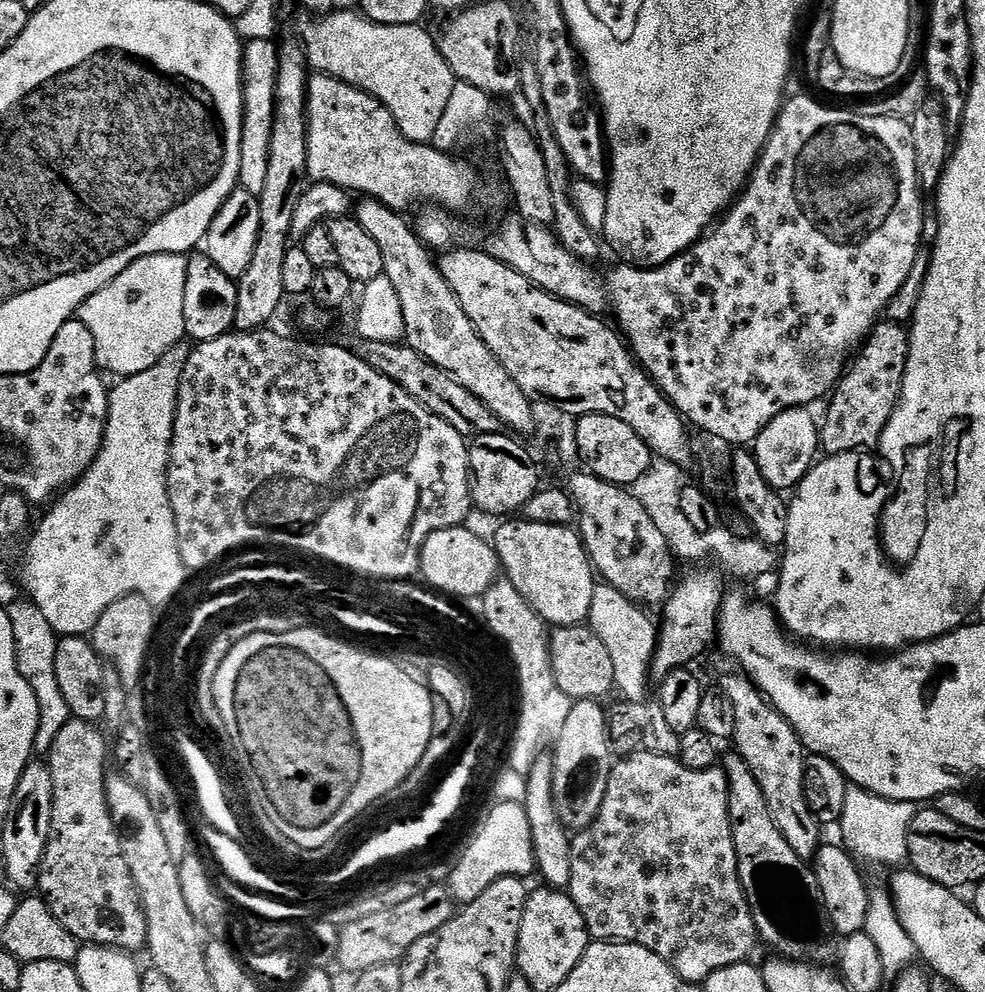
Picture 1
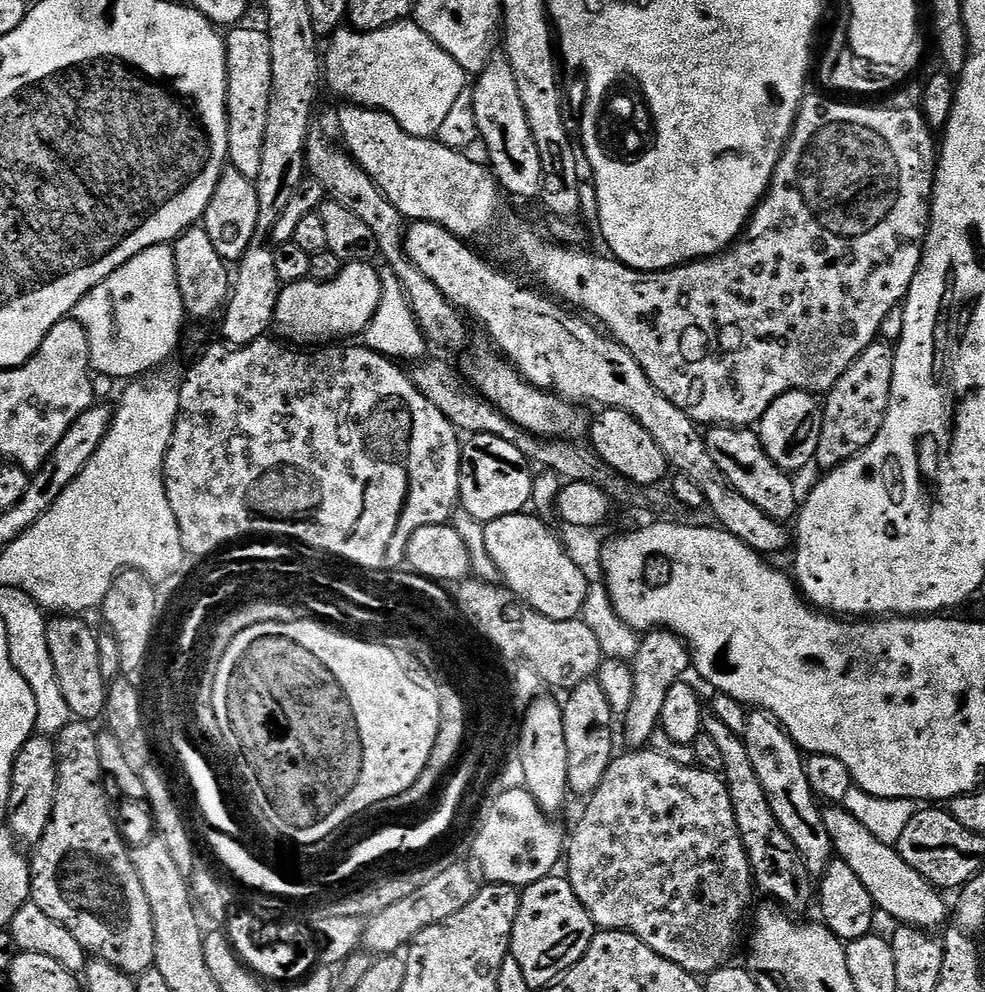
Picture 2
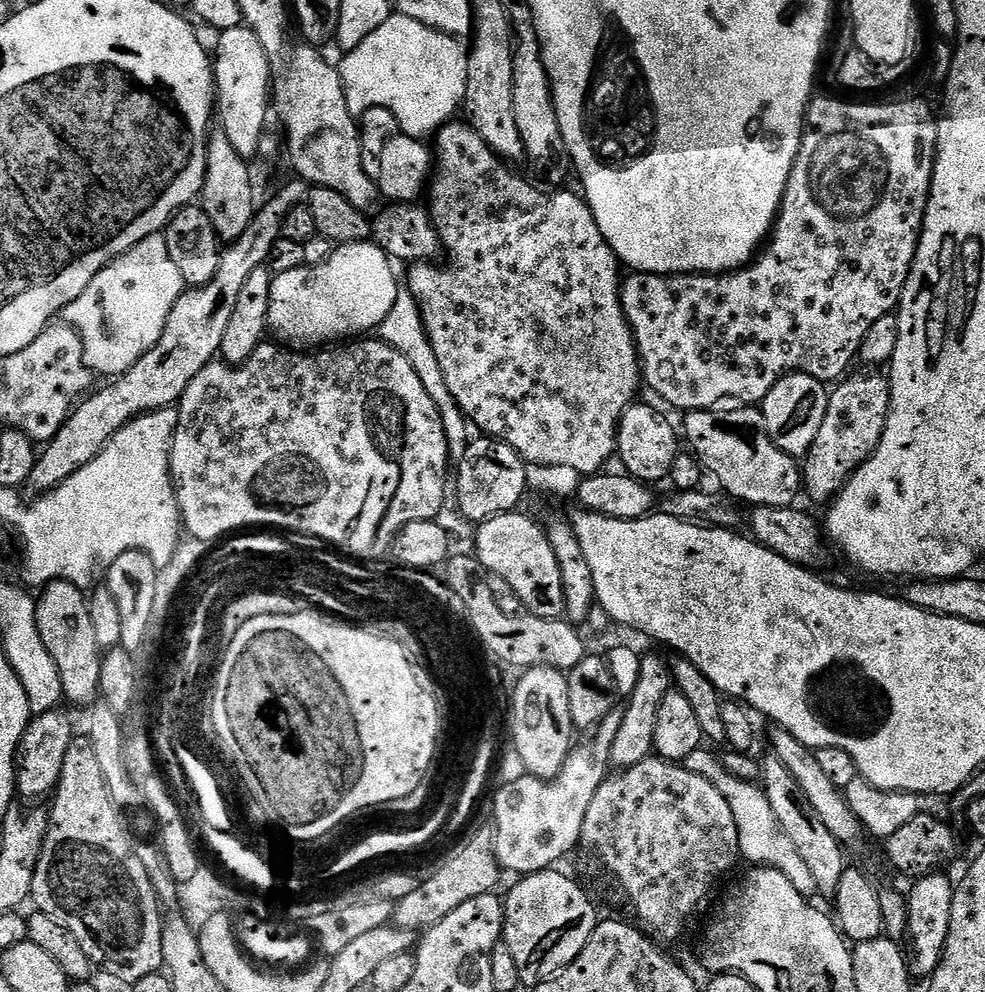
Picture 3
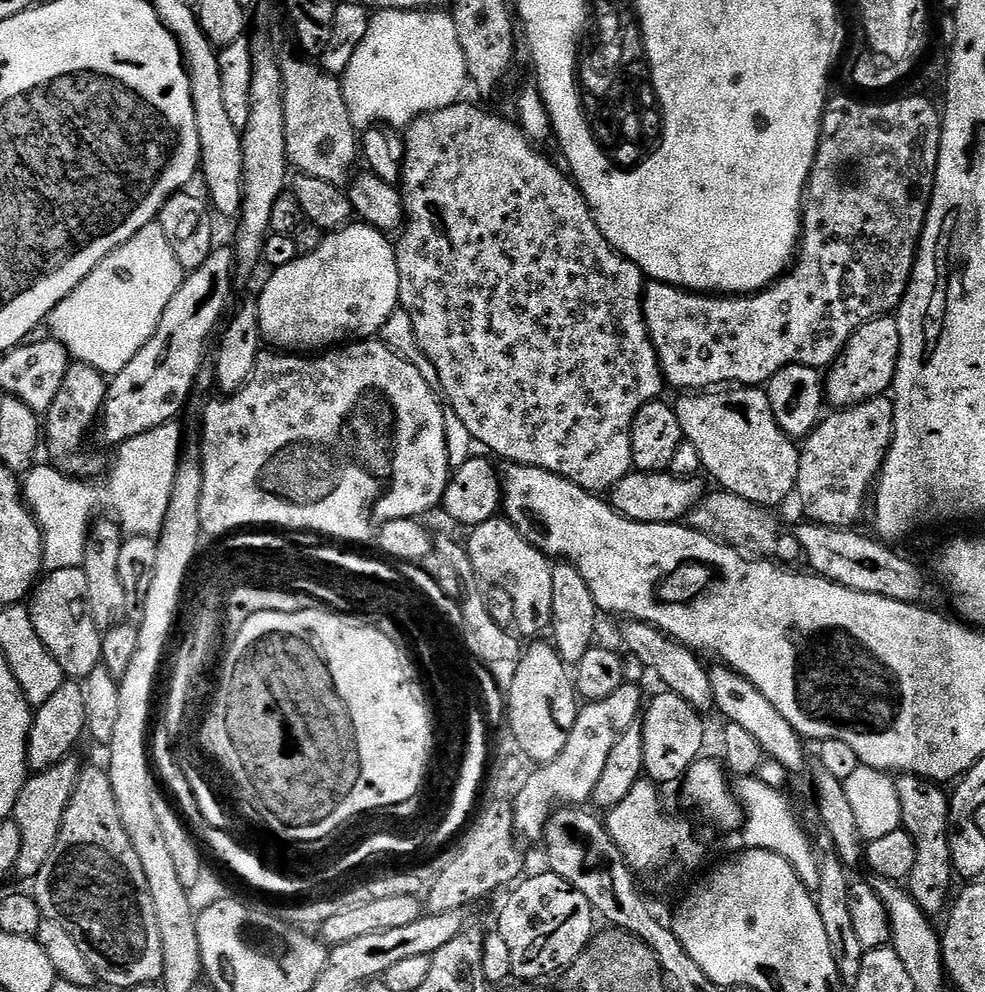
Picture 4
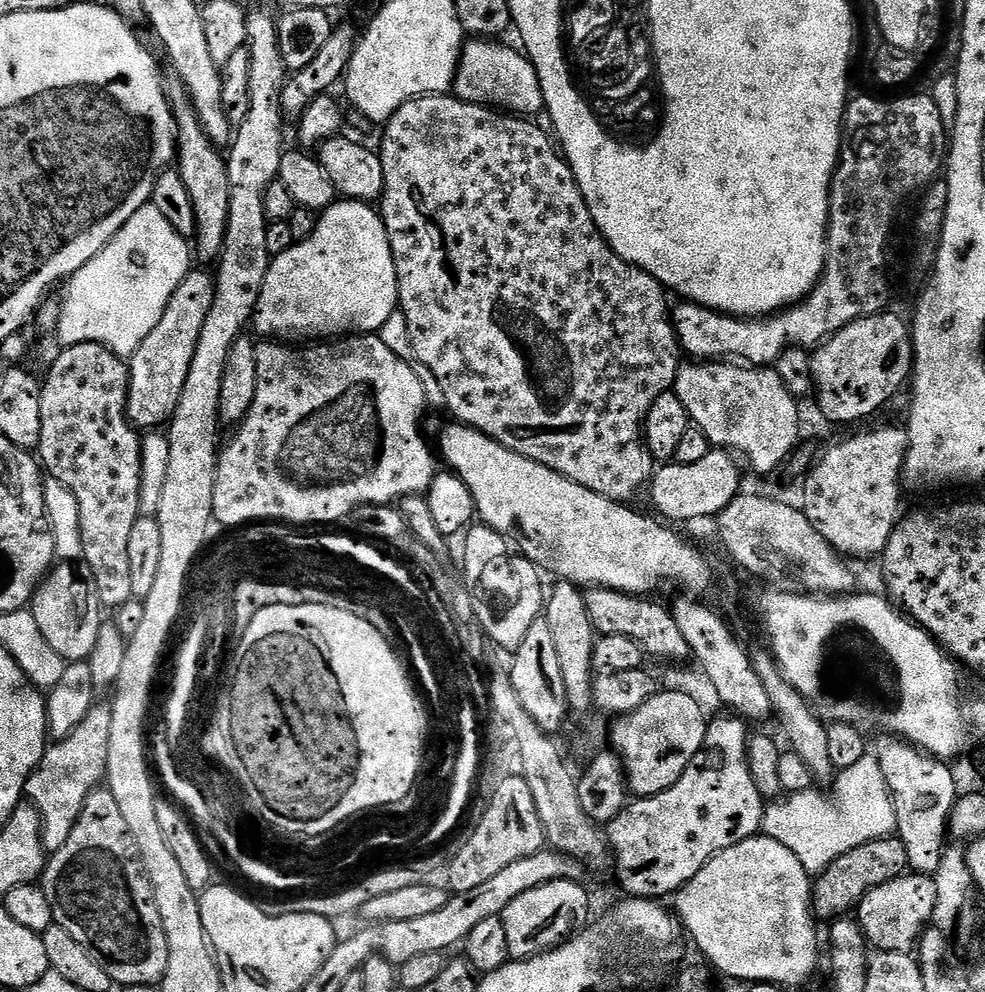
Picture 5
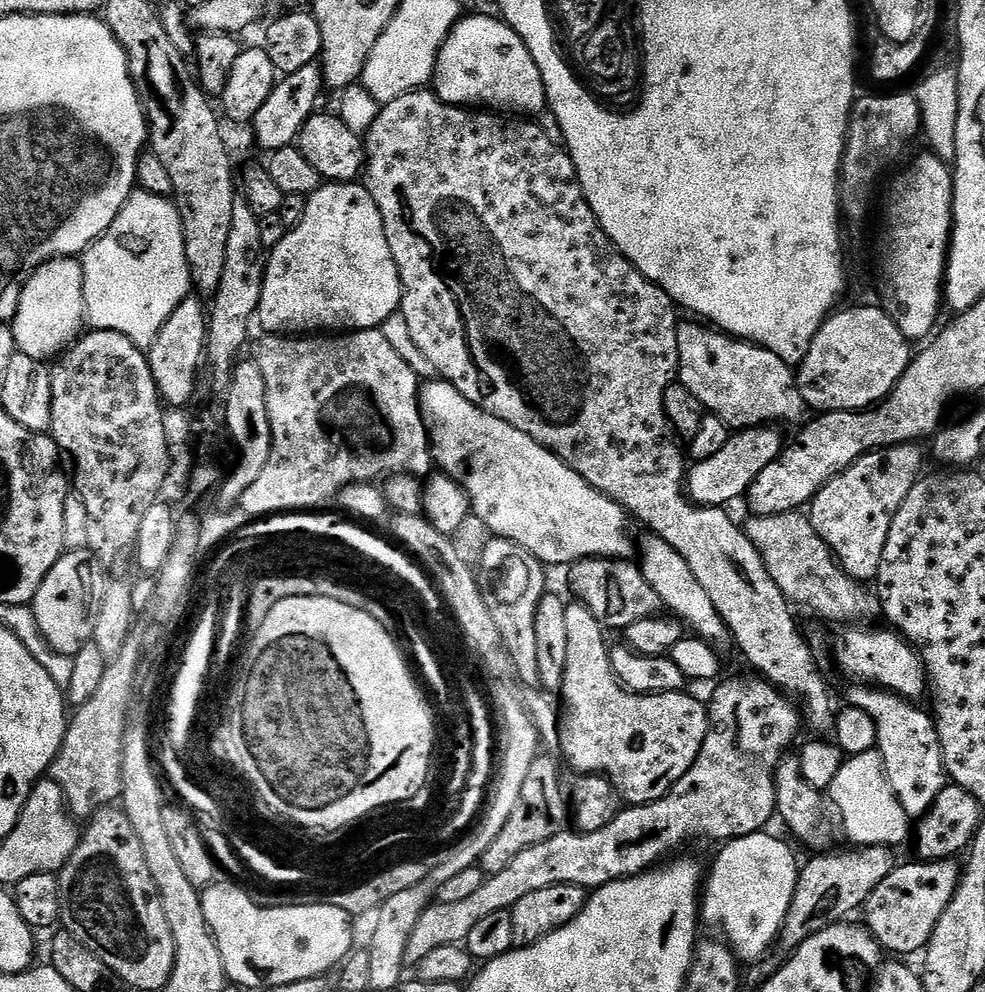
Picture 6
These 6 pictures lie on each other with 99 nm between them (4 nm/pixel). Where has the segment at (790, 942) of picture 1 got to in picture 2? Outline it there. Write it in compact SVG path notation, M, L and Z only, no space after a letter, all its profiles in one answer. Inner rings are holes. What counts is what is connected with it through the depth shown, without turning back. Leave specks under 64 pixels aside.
M708 714L704 717L703 735L714 738L718 745L718 754L722 758L722 776L728 786L730 802L734 806L734 818L738 822L740 837L752 864L752 875L757 889L760 888L768 896L773 896L781 909L792 914L804 912L814 904L814 878L806 870L794 842L782 830L778 818L774 818L774 810L770 810L770 802L766 798L766 790L762 790L762 782L758 782L758 774L754 771L754 762L750 762L750 754L746 750L742 737L734 734L734 730L722 722L722 718Z

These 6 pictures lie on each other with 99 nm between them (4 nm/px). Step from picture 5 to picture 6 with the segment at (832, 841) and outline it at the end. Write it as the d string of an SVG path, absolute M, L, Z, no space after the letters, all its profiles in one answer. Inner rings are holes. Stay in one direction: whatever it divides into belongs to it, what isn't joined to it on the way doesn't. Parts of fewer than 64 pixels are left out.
M873 750L848 756L838 770L838 778L826 790L831 807L840 811L840 824L856 846L897 846L910 836L910 818L902 810L884 773L880 753Z

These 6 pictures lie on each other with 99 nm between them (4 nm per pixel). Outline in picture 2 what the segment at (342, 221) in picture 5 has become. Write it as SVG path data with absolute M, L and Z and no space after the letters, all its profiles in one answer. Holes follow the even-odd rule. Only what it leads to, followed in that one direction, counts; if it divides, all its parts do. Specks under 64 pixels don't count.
M348 262L341 267L340 273L332 280L318 282L306 279L283 285L276 307L275 331L280 331L285 336L283 337L285 341L293 340L288 342L296 346L324 346L329 342L347 341L344 340L347 336L359 337L366 330L374 310L378 308L378 298L381 297L382 292L380 273L372 267L373 265L368 262Z

